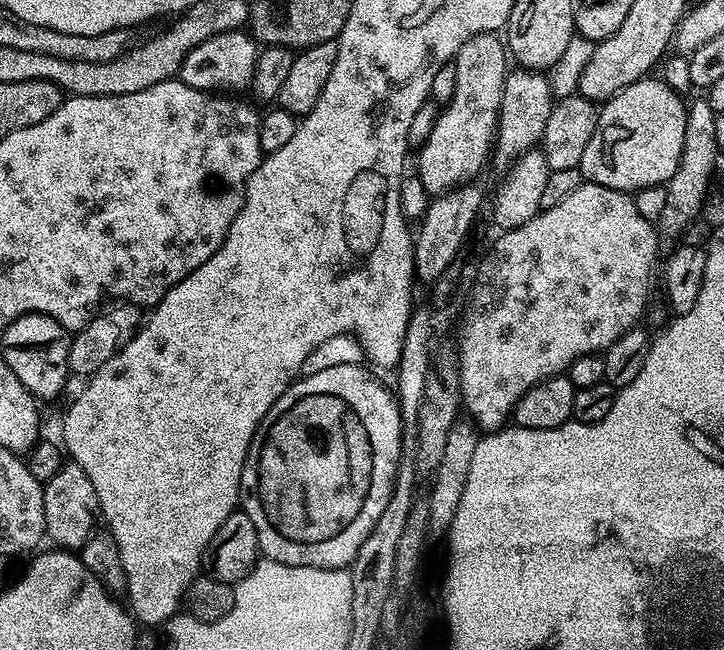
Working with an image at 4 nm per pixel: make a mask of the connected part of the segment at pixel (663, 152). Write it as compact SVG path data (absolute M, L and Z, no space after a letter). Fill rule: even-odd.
M645 78L626 86L618 95L603 101L599 109L598 126L594 130L594 138L590 138L590 146L582 153L579 169L581 177L589 184L606 186L619 192L635 194L644 187L667 185L668 180L678 170L678 162L682 158L686 126L688 125L688 109L681 93L676 92L663 79Z

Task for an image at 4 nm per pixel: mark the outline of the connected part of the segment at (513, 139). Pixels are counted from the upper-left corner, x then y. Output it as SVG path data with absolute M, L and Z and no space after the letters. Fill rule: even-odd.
M521 68L509 71L504 80L497 134L490 156L491 167L501 174L507 173L516 161L539 145L553 103L551 81L543 73Z

